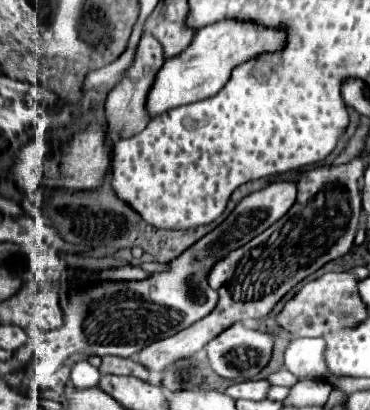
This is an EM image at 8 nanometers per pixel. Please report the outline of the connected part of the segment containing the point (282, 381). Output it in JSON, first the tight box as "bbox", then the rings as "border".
{"bbox":[268,370,298,386],"border":[[[280,370],[280,372],[272,374],[272,376],[268,376],[268,382],[278,384],[278,386],[294,386],[298,382],[298,378],[294,374],[290,374],[288,370]]]}

